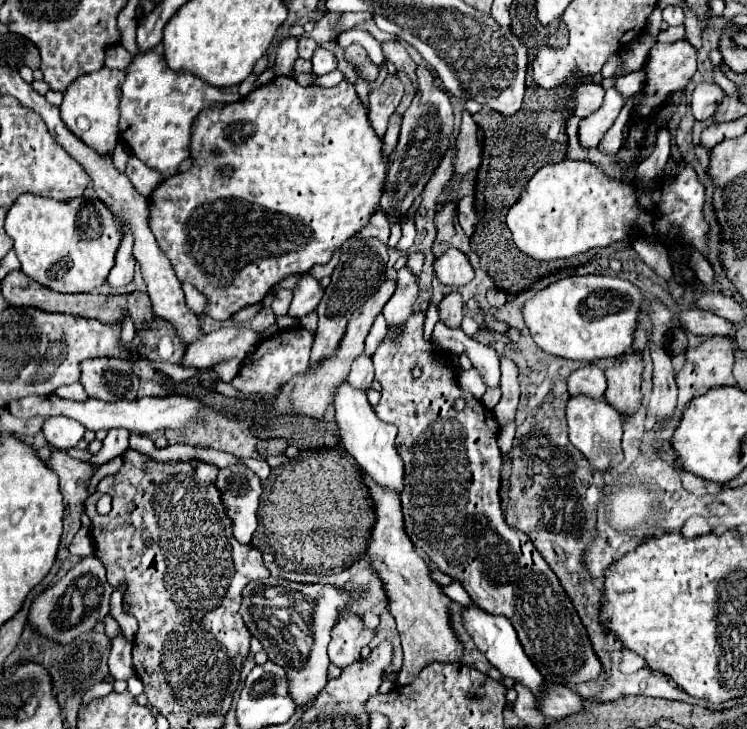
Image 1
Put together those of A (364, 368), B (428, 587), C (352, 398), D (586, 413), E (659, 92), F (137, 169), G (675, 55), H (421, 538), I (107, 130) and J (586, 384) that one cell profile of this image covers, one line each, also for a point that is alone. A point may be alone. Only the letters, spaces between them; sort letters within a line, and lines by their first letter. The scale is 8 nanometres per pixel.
A
B
C
D
E G
F
H
I
J

